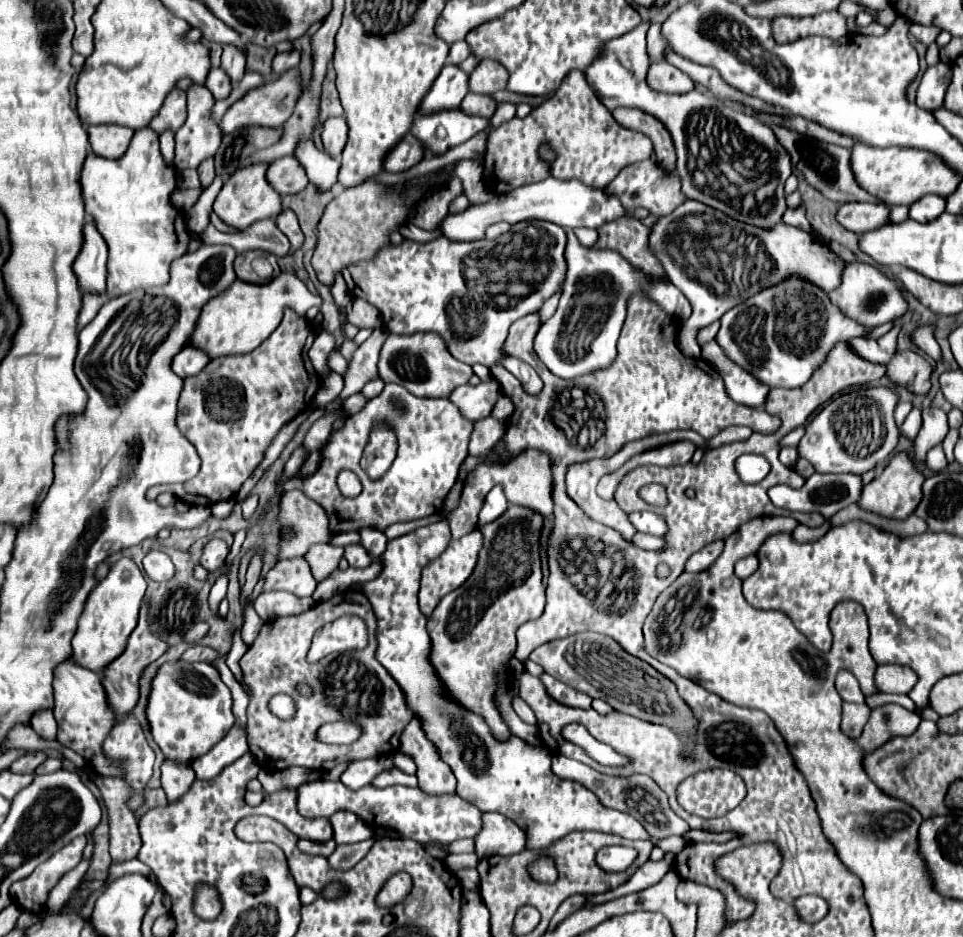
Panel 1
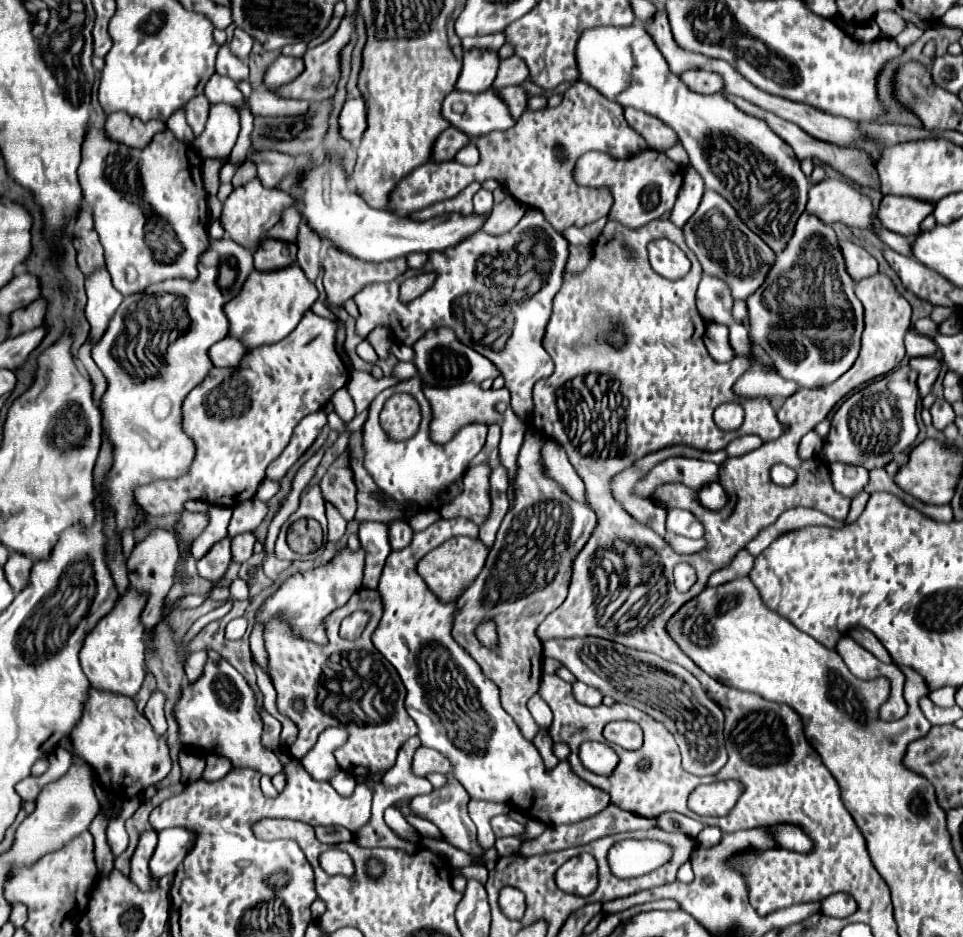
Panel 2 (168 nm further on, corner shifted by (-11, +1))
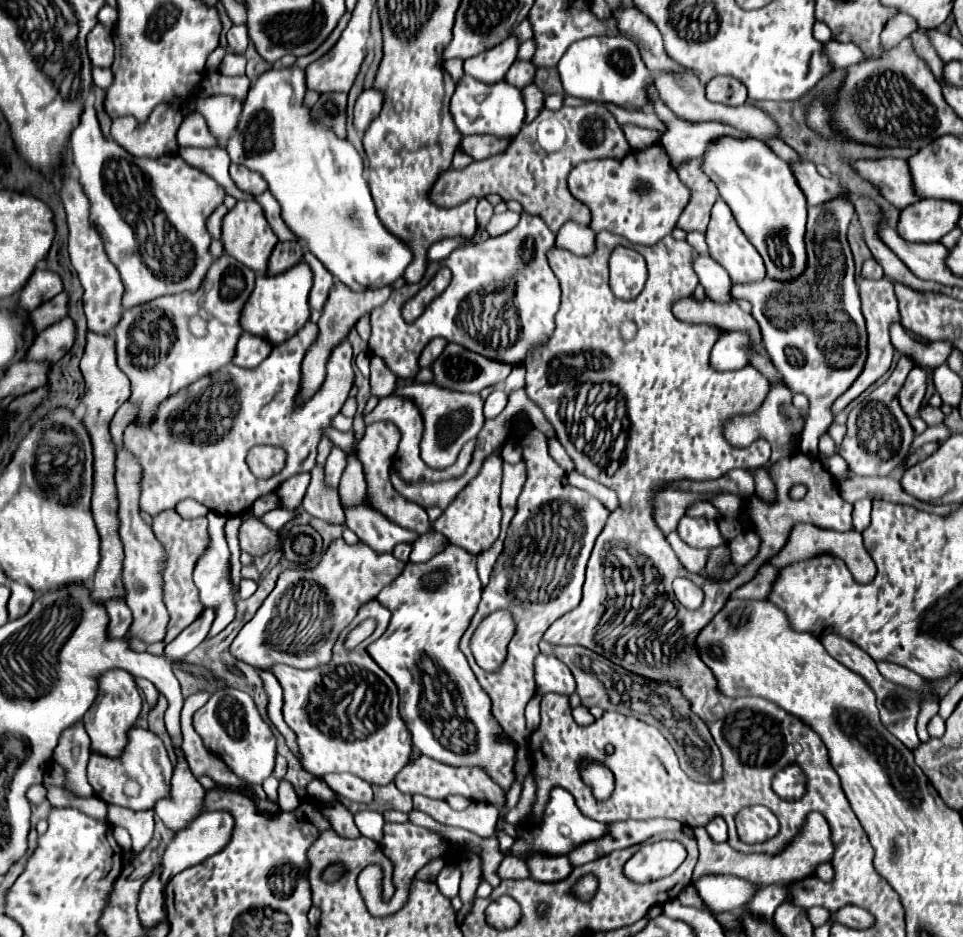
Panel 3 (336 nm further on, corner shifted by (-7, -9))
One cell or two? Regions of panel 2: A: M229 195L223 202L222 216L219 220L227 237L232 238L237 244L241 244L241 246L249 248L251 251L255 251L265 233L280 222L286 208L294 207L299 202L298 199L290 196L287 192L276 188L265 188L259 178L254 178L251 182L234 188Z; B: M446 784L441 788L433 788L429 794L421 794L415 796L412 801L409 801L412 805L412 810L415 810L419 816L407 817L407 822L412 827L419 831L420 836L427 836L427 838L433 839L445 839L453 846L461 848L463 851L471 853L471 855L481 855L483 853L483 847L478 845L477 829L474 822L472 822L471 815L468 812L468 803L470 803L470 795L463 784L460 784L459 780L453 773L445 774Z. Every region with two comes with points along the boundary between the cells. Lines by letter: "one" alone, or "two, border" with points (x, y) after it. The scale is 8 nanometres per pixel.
A: one
B: two, border (418, 816), (429, 820), (444, 838)

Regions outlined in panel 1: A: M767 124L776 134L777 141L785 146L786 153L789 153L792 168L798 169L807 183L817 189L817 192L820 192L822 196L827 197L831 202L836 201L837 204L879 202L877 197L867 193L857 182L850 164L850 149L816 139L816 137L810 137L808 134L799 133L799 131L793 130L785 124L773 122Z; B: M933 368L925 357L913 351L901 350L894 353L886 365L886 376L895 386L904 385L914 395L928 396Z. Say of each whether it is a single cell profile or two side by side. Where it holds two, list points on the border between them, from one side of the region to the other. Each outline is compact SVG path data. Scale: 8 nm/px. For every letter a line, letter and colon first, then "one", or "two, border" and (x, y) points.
A: one
B: one

